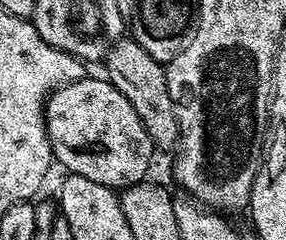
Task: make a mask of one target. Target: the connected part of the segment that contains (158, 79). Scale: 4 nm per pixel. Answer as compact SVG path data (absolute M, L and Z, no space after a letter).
M127 38L123 44L123 50L113 51L108 57L107 68L109 75L116 84L117 90L127 96L131 106L143 121L147 128L148 136L154 147L161 153L173 151L171 164L174 169L178 168L183 158L183 150L180 148L180 126L177 118L177 104L171 100L166 82L166 69L162 63L154 60L146 50L132 38Z

